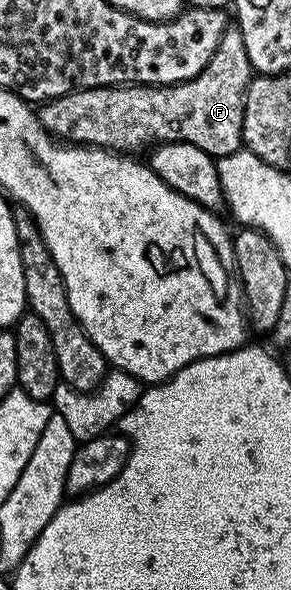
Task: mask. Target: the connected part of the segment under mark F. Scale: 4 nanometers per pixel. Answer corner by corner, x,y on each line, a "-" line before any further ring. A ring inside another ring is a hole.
226,28
223,40
219,40
219,48
215,48
215,56
207,60
207,68
186,82
170,86
100,86
86,90
72,90
58,98
52,98
36,111
41,126
53,135
54,139
66,144
88,144
98,148
108,148
114,152
137,152
156,148
163,142
186,142
195,144
195,148
203,148
213,159
231,156
242,149
243,143
243,108
245,93
249,81
255,77
251,60
247,56
247,44
243,44
243,36
236,28

